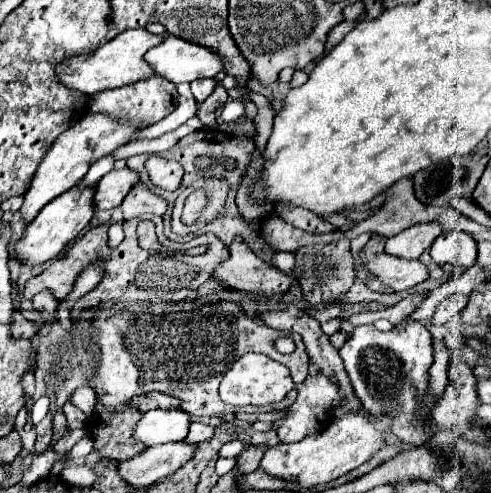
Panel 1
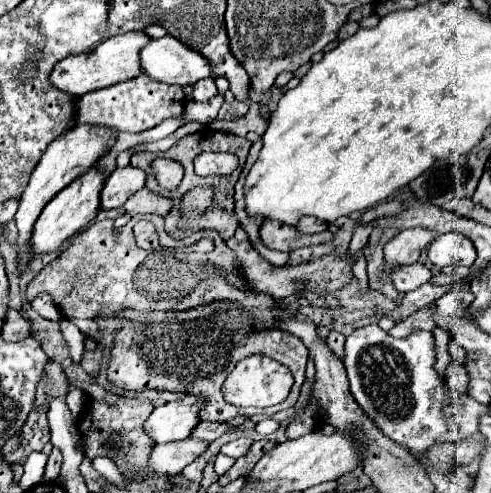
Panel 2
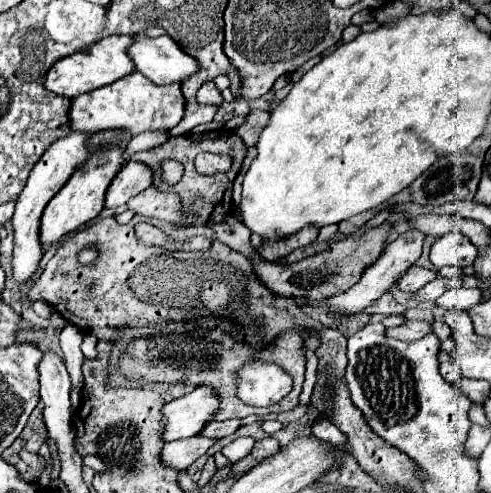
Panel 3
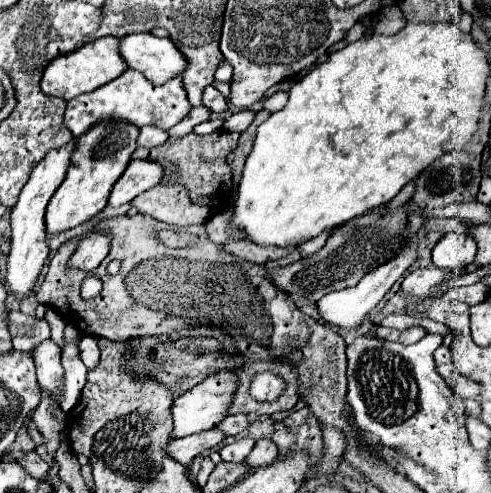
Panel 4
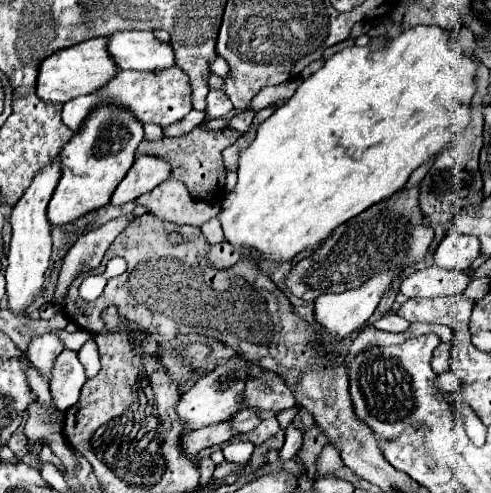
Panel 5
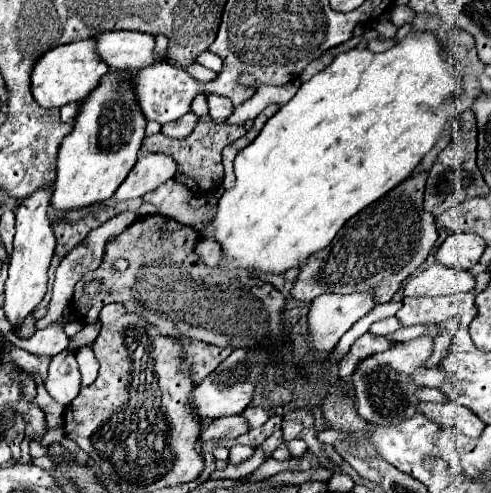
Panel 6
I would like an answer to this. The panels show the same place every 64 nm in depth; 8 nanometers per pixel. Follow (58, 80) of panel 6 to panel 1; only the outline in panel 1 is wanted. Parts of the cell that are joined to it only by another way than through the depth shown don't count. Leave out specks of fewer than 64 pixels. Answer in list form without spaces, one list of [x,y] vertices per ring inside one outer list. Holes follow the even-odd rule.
[[[144,28],[126,30],[126,32],[118,34],[116,38],[112,38],[110,42],[106,42],[104,46],[100,46],[98,50],[94,50],[92,54],[74,56],[74,58],[66,58],[64,62],[60,62],[58,68],[56,68],[58,78],[68,88],[80,90],[80,92],[84,92],[88,96],[104,92],[104,90],[112,90],[112,88],[130,86],[130,84],[136,84],[140,80],[148,80],[156,72],[152,70],[152,66],[148,66],[148,62],[144,60],[144,54],[150,48],[158,46],[164,38],[166,38],[166,34],[152,34],[152,32],[144,30]]]

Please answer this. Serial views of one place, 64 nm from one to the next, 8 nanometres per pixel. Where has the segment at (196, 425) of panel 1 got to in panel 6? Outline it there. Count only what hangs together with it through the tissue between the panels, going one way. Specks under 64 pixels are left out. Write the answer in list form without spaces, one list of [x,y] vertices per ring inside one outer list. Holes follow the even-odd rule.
[[[248,406],[242,412],[242,416],[244,416],[244,420],[248,422],[250,428],[258,428],[258,426],[262,426],[268,420],[268,412],[262,406]]]

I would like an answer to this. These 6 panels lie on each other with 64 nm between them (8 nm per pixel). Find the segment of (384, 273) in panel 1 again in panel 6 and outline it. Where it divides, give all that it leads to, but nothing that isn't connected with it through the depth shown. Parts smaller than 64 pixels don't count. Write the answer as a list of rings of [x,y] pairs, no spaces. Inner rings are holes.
[[[434,264],[404,282],[404,296],[448,296],[456,292],[470,292],[474,276],[466,270],[444,268]]]

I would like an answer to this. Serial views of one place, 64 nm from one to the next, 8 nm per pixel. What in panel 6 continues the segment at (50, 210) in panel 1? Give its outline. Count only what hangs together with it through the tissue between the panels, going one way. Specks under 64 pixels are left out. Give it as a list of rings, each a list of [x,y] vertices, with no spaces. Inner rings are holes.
[[[108,72],[100,86],[84,100],[74,130],[60,144],[52,194],[52,208],[56,214],[108,200],[132,170],[144,140],[146,120],[140,116],[140,108],[132,104],[132,90],[126,84],[128,80],[130,72]]]

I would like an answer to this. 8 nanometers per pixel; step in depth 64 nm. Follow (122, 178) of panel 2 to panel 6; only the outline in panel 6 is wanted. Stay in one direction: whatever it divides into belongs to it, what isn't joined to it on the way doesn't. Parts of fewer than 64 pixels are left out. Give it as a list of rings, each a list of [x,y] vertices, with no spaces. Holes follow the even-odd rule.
[[[140,154],[134,168],[126,180],[114,192],[116,202],[126,202],[130,198],[140,198],[146,192],[152,192],[176,172],[176,162],[166,154]]]

